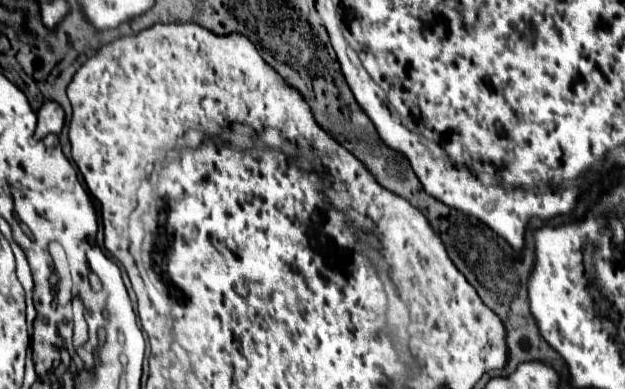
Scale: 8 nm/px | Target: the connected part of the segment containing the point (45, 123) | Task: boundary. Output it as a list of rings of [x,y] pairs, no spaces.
[[[46,101],[38,111],[38,129],[36,129],[36,133],[40,137],[50,135],[50,133],[60,135],[62,125],[64,125],[64,109],[56,101]]]

